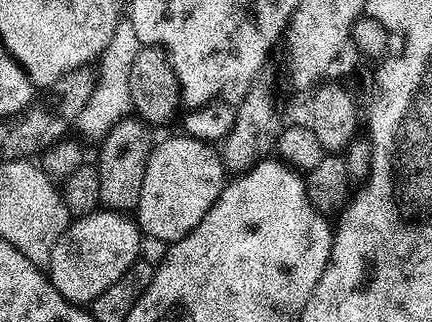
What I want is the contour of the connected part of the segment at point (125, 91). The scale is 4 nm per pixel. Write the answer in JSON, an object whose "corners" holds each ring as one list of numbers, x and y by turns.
{"corners":[[128,21,118,22,108,45,97,60,96,78,91,96,88,97,87,104,84,105,83,111,79,113,76,120,76,127,79,127,88,138,95,141,101,140,119,121,131,114,128,77,132,73,132,61,136,61,136,53,143,46,136,37,136,29,132,29]]}

